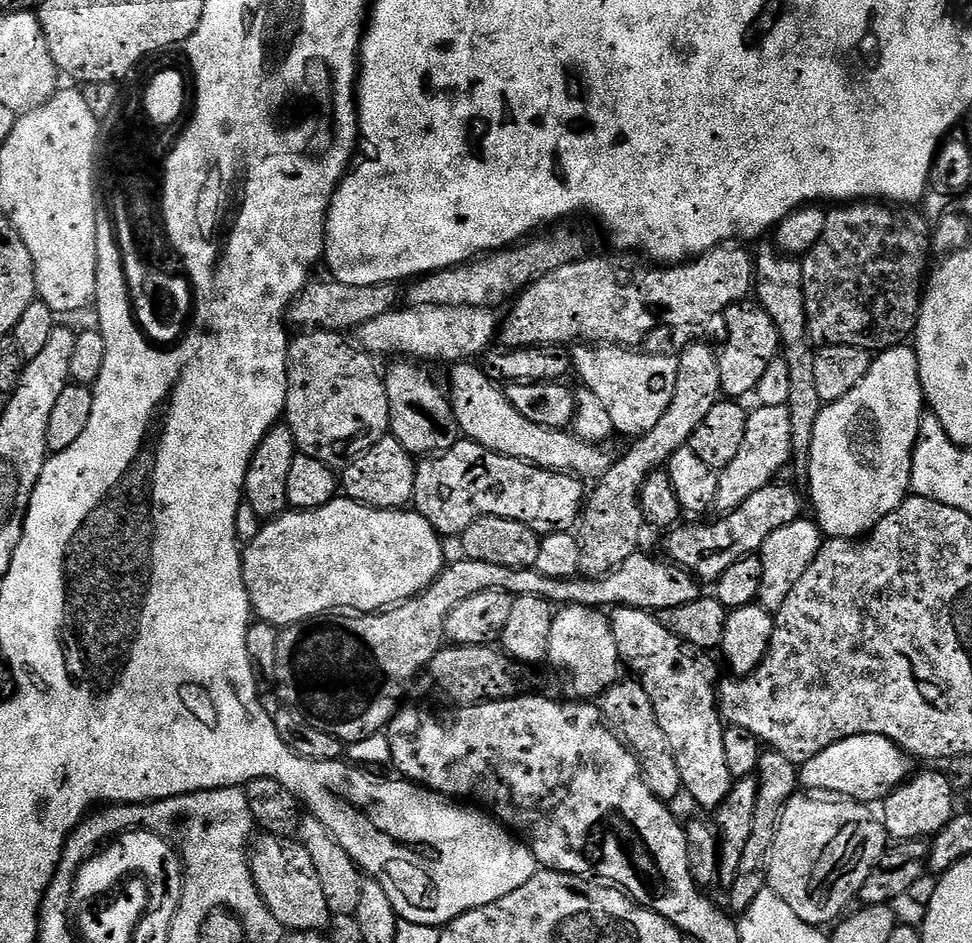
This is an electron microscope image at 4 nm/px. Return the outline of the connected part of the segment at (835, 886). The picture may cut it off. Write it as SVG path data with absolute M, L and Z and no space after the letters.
M797 794L784 807L775 834L774 850L771 851L767 889L784 899L801 920L819 927L826 926L830 921L833 923L845 913L844 908L859 895L860 888L876 868L881 854L887 851L890 837L883 823L874 818L865 803L849 800L822 802L819 797L809 797Z

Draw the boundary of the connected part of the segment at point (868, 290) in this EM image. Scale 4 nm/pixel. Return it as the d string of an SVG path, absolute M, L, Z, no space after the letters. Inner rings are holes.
M848 202L843 206L833 207L828 212L826 218L826 230L818 238L818 242L803 257L804 265L804 301L806 302L806 314L808 315L808 335L811 343L816 346L846 346L851 342L854 346L865 348L867 352L879 354L888 348L899 348L905 343L904 340L913 335L916 330L916 323L920 317L920 302L922 293L926 287L926 273L928 268L928 256L933 255L932 250L932 228L924 221L924 216L920 212L912 212L908 206L893 206L888 202ZM836 260L852 260L852 284L848 284L848 276L844 272L839 272L840 264ZM848 308L852 308L852 336L848 336Z

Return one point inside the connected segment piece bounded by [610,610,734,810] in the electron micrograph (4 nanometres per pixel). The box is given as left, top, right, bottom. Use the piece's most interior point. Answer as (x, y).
(691, 723)

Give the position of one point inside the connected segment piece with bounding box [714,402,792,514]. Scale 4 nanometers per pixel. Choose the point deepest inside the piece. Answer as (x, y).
(766, 449)

